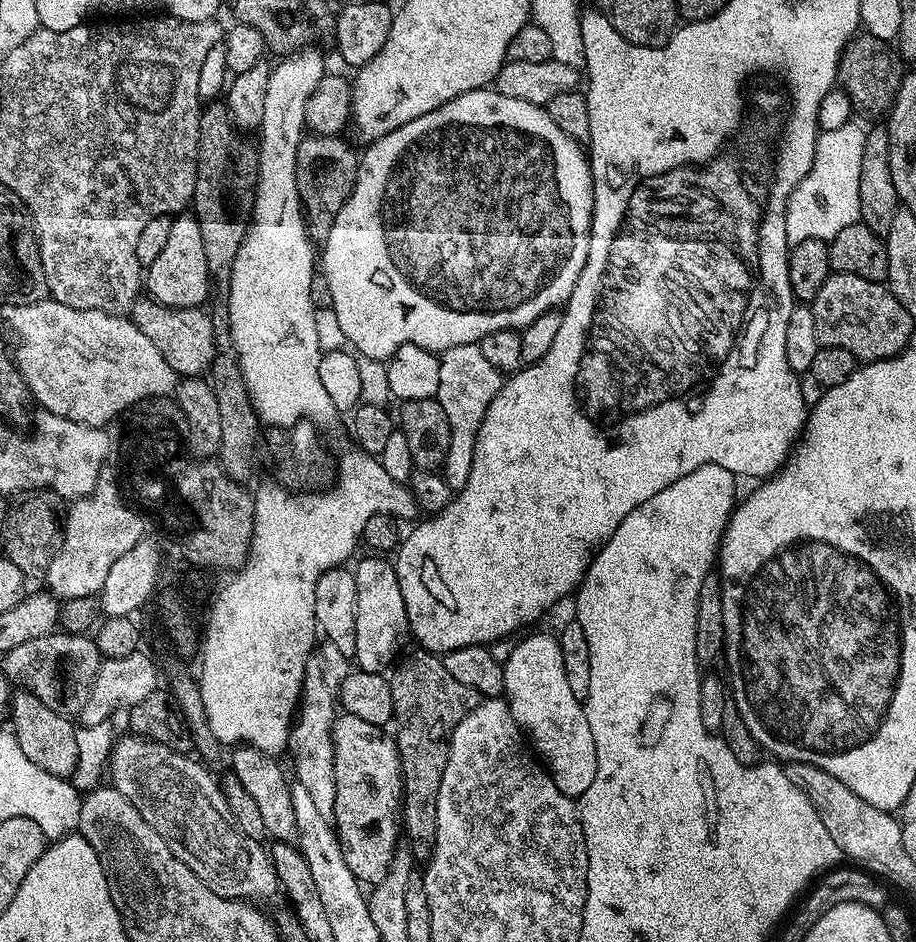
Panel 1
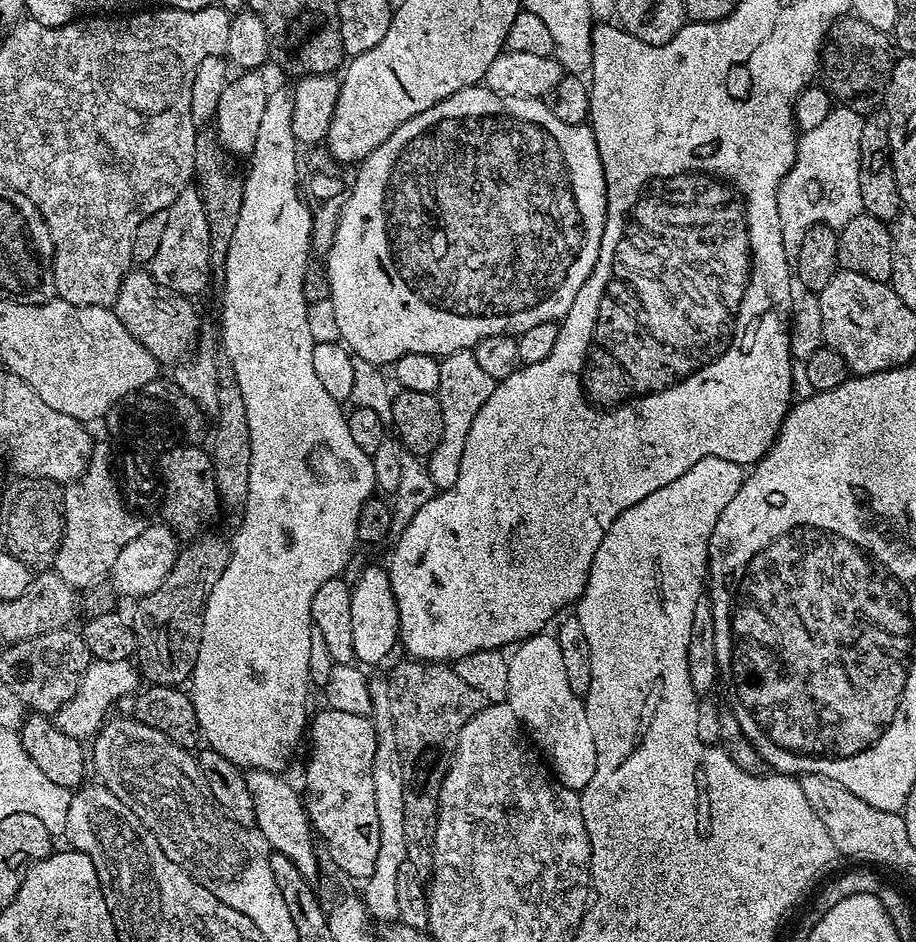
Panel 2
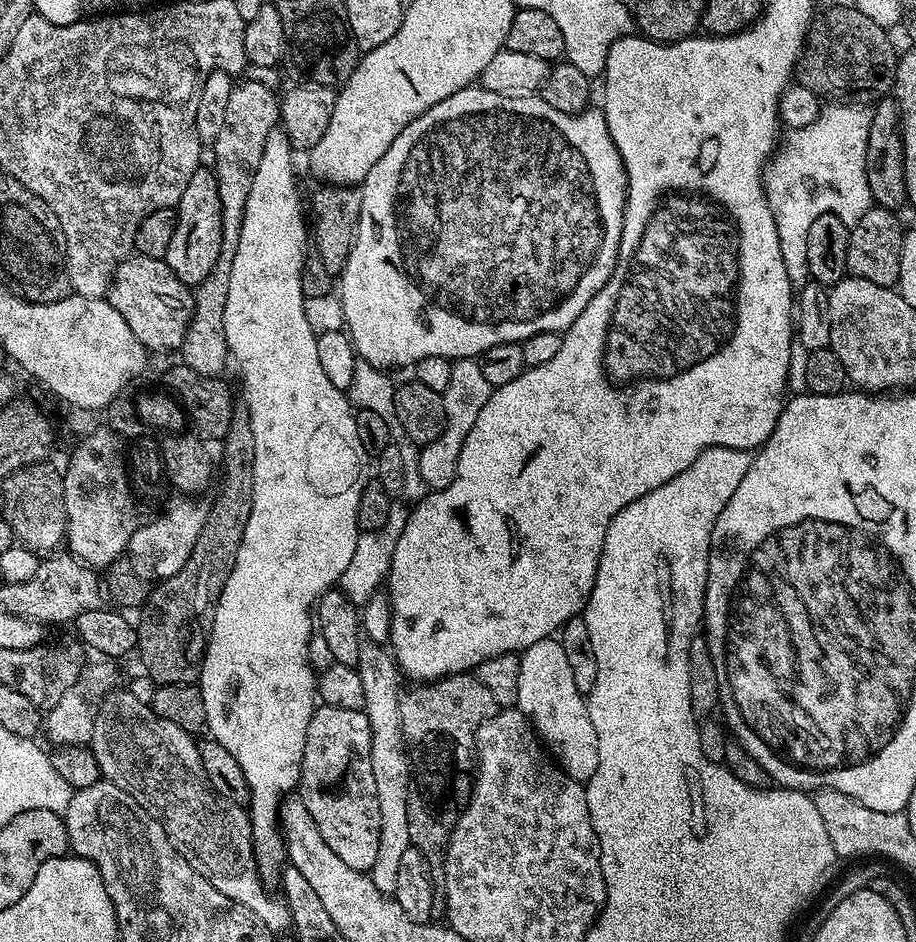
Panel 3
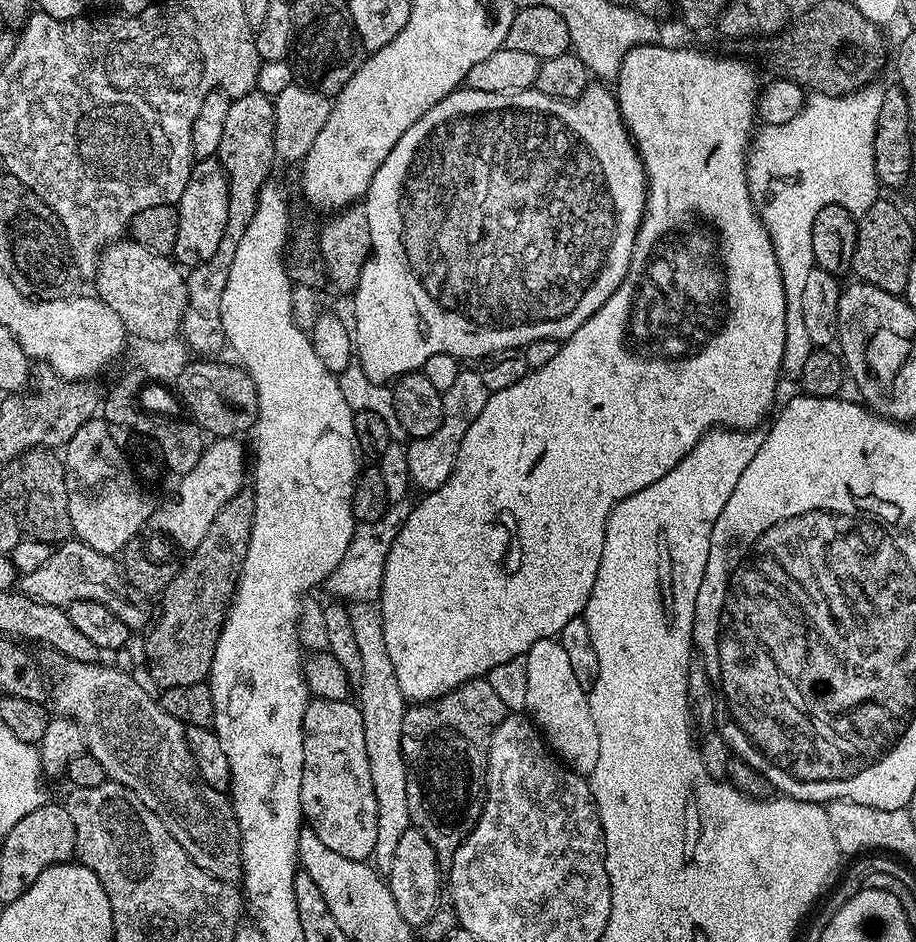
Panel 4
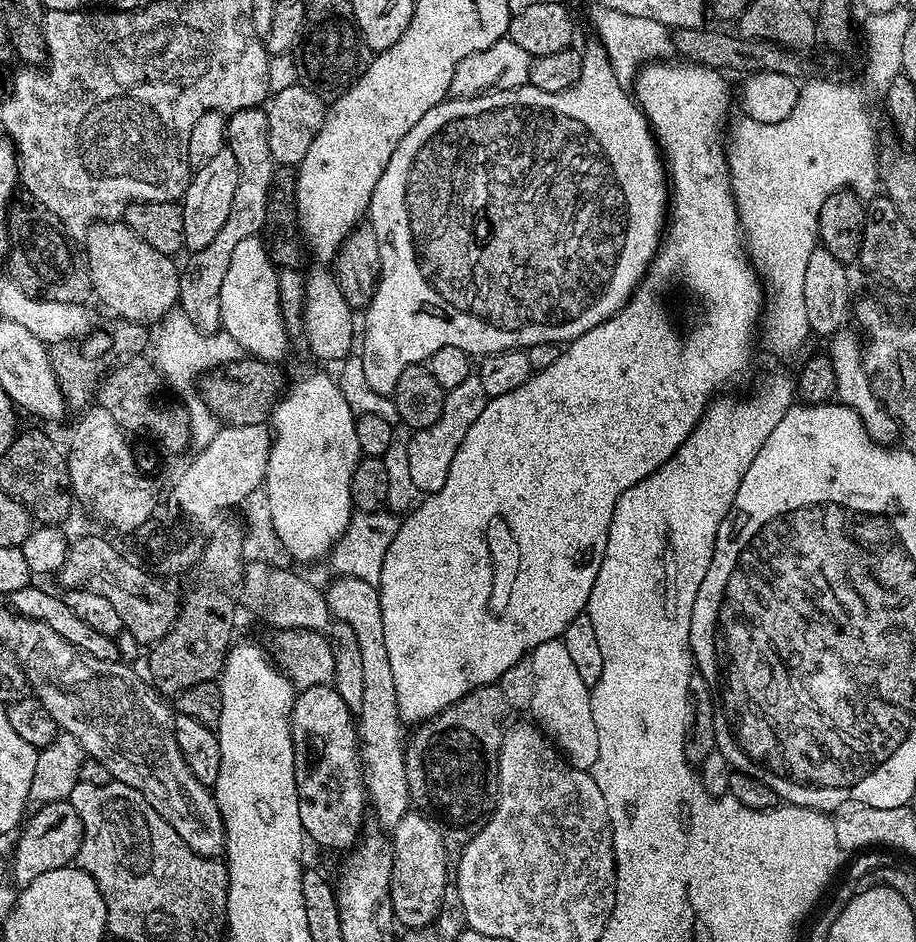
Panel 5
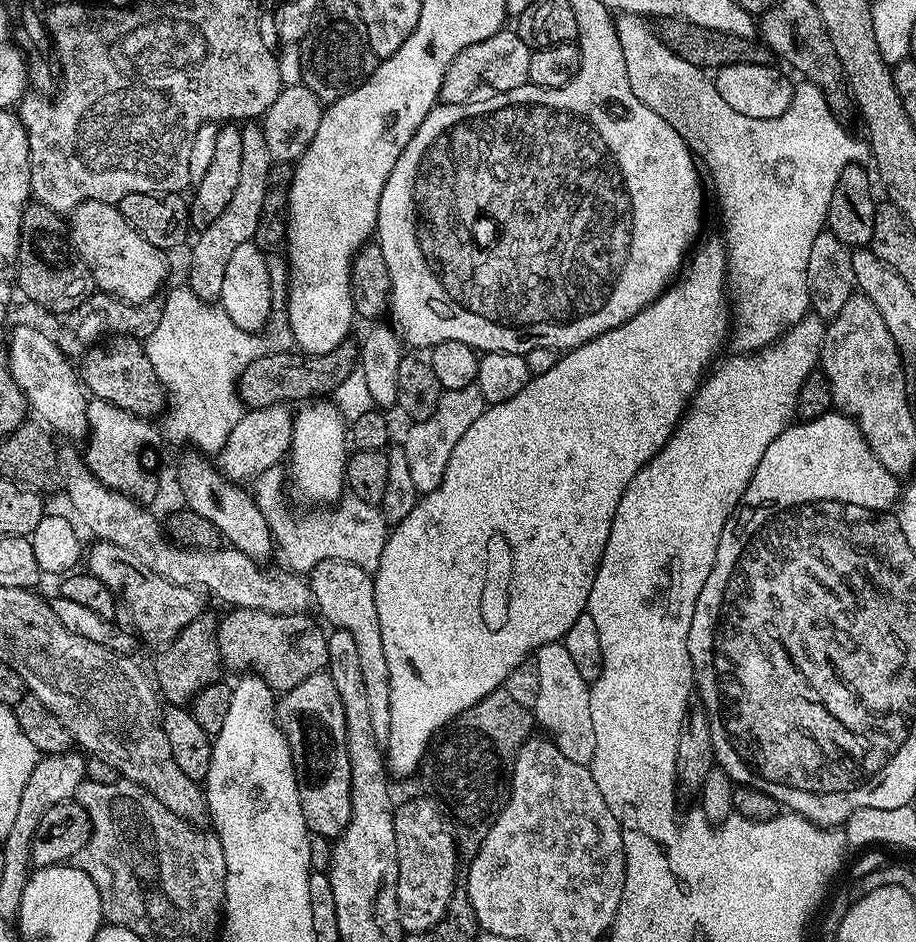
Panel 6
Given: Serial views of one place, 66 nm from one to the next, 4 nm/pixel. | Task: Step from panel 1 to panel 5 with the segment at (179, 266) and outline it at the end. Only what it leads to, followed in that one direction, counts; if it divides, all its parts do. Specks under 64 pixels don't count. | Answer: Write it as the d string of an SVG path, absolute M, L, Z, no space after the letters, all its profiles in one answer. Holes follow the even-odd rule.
M228 147L218 150L210 162L195 169L188 177L188 185L182 197L182 230L184 231L184 248L189 253L210 246L218 230L226 223L230 215L230 206L234 203L234 193L238 187L238 161Z

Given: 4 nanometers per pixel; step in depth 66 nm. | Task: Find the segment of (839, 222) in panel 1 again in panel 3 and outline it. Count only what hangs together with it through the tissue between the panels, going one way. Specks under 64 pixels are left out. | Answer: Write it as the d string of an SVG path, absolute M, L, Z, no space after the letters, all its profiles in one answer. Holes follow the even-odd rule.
M833 104L825 107L817 120L811 120L810 126L791 129L791 131L783 137L782 143L779 145L774 158L767 161L764 174L764 190L768 194L768 205L774 214L774 222L778 226L778 246L782 246L782 262L786 262L786 274L790 278L793 289L799 290L803 288L810 280L808 275L808 263L806 262L806 230L810 230L810 222L814 222L814 218L818 218L822 214L834 212L838 218L842 218L844 224L851 226L858 222L858 218L862 218L862 214L866 214L868 208L873 207L874 201L870 194L870 182L866 182L866 138L870 134L871 117L871 111L864 106Z

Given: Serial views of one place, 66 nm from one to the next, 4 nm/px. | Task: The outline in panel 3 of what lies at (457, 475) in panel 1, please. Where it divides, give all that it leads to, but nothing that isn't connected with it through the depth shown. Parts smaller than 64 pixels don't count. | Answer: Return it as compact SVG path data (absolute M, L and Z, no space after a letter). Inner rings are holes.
M465 358L455 361L450 370L450 386L442 393L444 397L444 429L434 442L420 448L418 470L422 474L422 482L426 482L429 490L439 490L450 486L458 470L458 454L462 454L462 442L466 442L466 434L470 434L470 426L474 426L482 406L490 398L493 386L486 382L480 369L480 361L476 358Z

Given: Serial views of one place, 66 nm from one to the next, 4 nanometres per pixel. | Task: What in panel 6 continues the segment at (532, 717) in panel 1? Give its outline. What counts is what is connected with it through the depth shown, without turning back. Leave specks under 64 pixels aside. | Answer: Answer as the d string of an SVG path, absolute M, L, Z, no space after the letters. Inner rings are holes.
M563 642L542 646L534 654L537 666L537 702L534 720L545 728L553 744L570 758L570 762L591 765L594 758L594 721L590 719L589 681L578 674L574 661Z

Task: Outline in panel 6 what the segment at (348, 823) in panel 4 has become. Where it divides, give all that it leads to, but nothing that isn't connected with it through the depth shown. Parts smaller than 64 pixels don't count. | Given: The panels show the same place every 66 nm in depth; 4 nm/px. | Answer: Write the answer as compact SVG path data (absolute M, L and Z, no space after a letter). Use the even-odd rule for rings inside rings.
M327 671L310 674L306 682L298 682L294 690L283 693L276 705L276 722L290 746L298 798L309 829L318 830L325 838L340 836L346 830L350 815L350 758L346 754L346 714L342 710L342 698L338 698L338 689Z

